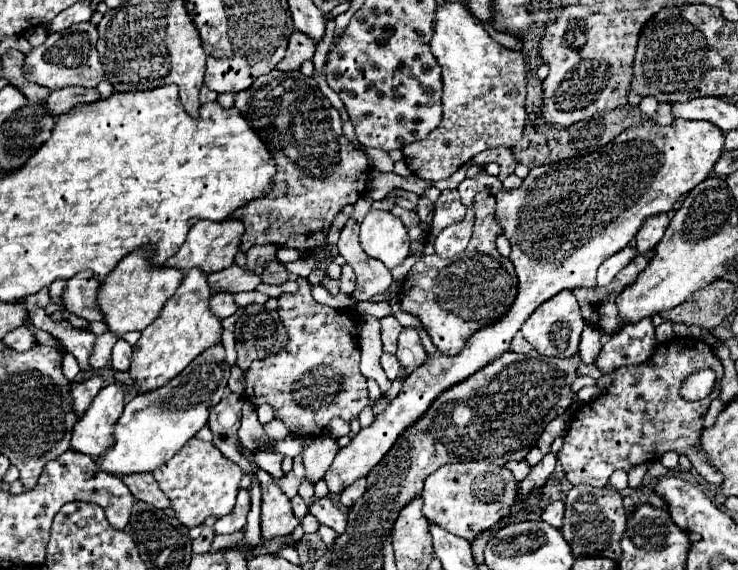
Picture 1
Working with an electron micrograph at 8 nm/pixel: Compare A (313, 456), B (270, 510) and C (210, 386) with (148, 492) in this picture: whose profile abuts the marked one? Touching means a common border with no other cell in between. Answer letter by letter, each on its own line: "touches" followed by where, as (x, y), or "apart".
A: apart
B: apart
C: touches (136, 472)

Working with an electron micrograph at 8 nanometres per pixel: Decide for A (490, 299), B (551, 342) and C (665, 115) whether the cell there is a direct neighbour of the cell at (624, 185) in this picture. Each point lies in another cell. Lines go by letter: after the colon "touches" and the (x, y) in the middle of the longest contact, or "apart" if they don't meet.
A: touches (493, 321)
B: touches (543, 303)
C: touches (660, 124)

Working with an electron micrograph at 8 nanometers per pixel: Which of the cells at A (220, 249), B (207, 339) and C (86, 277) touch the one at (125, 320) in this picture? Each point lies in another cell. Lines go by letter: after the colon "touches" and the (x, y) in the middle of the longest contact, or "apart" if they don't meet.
A: touches (174, 267)
B: touches (165, 303)
C: touches (97, 303)

